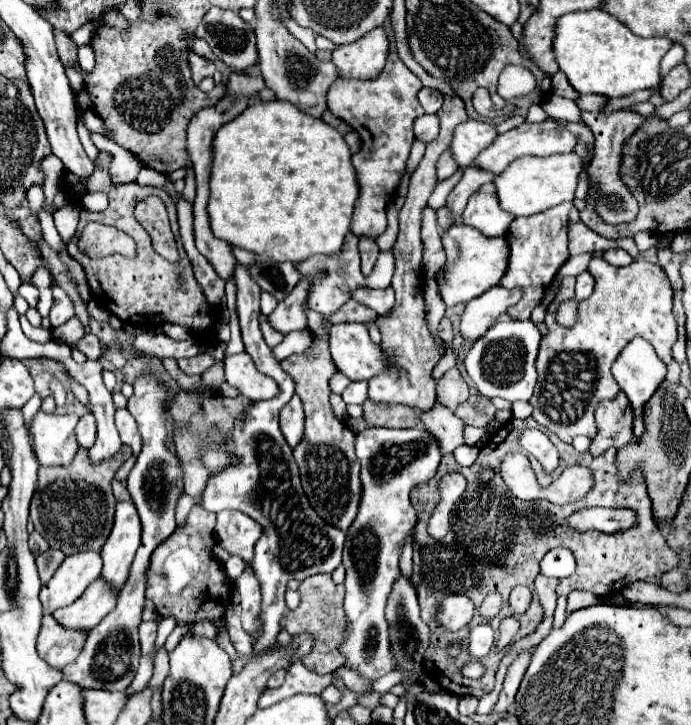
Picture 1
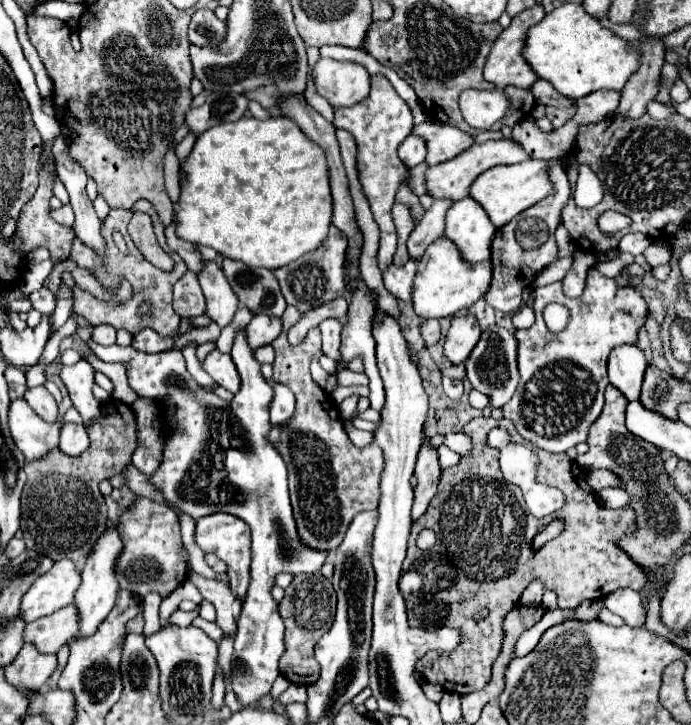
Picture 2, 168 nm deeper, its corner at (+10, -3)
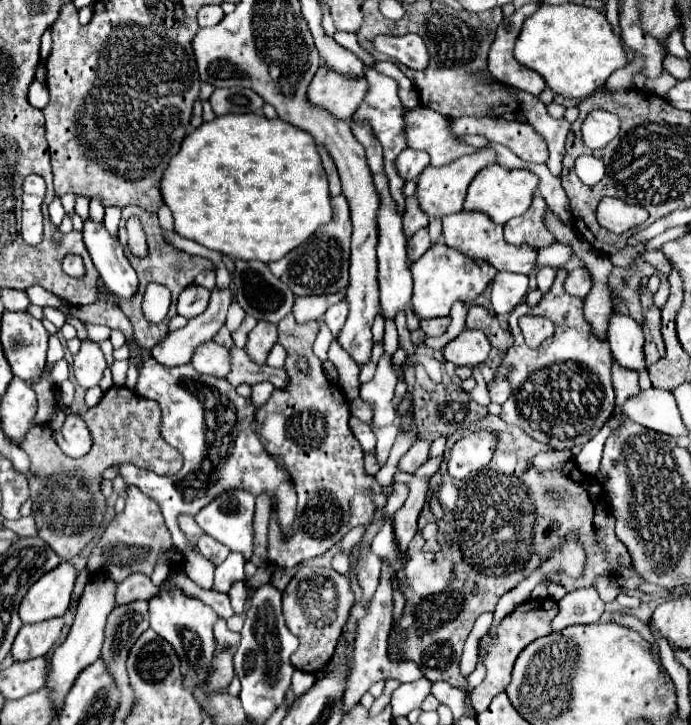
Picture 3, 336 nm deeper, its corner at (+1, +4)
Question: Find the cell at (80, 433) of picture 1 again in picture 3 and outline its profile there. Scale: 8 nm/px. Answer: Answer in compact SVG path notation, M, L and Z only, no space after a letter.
M69 415L59 431L55 431L55 441L67 457L83 457L91 449L91 435L87 425L77 415Z

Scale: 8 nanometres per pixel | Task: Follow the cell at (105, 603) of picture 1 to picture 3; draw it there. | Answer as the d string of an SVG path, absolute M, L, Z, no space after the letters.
M47 619L35 625L23 625L15 637L11 657L13 661L27 661L33 657L43 657L53 649L63 629L63 619Z

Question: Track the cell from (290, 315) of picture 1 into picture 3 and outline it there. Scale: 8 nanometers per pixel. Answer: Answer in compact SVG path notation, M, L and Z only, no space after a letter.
M259 321L257 327L249 333L249 339L247 339L247 345L245 345L245 353L257 365L265 365L267 353L271 351L271 347L275 343L277 343L277 327L267 323L267 321Z

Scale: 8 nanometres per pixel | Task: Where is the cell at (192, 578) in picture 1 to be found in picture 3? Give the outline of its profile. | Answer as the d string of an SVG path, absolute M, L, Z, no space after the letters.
M129 487L125 509L111 519L111 523L105 527L99 543L91 549L89 559L87 559L87 569L89 569L89 575L103 571L103 573L111 575L115 583L121 583L133 571L151 575L153 567L159 559L159 549L167 551L169 565L181 563L181 553L177 547L173 547L173 543L169 539L169 531L165 527L159 505L155 505L155 501L151 501L151 497L147 497L143 491Z

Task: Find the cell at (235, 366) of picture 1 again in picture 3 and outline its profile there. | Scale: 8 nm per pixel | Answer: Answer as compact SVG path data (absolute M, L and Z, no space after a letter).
M207 341L199 345L191 357L191 365L203 373L213 377L225 377L231 371L231 357L229 349L215 341Z

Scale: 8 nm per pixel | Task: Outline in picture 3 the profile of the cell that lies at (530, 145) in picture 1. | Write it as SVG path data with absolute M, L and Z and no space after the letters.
M481 149L479 153L473 155L465 155L449 165L443 167L427 167L419 179L417 179L417 191L415 197L419 201L419 209L423 209L423 213L427 213L429 217L445 217L445 215L453 215L463 211L463 201L465 201L465 193L467 193L467 185L473 181L473 177L487 165L495 163L495 151L493 149Z

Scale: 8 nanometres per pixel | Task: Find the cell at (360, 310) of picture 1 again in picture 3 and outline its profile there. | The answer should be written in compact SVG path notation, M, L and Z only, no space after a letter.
M343 293L319 295L319 297L297 297L293 315L299 323L307 323L307 321L321 317L327 311L327 307L331 307L333 303L337 303L341 299L343 299Z

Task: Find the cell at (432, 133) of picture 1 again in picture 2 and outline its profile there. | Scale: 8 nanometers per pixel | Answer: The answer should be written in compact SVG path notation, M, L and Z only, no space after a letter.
M410 134L410 136L406 136L406 140L400 144L398 156L400 156L400 160L404 162L404 166L414 168L414 166L418 166L420 162L424 162L424 158L426 158L426 142L424 142L422 138Z

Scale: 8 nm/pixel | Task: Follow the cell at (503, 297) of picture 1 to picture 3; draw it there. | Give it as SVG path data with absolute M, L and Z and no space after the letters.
M465 329L459 337L443 349L443 363L453 363L457 367L477 367L489 357L491 345L483 331Z

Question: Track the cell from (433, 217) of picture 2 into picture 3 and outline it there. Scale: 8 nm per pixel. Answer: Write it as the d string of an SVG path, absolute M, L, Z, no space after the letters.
M419 229L407 243L407 261L413 263L417 261L427 249L431 247L431 241L429 241L429 229Z

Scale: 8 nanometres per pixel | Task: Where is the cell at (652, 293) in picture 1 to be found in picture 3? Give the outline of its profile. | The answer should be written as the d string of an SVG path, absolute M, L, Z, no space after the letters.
M557 271L557 279L553 283L553 287L549 289L549 293L545 293L541 297L541 301L533 307L535 315L543 315L547 319L553 321L555 325L555 333L549 339L545 339L536 349L529 349L523 343L517 343L517 307L509 313L509 331L515 337L513 347L505 353L501 365L497 367L497 373L503 375L503 379L509 381L511 385L511 397L505 401L503 405L503 421L521 427L527 435L531 435L533 439L547 443L553 449L573 449L575 445L585 445L591 437L595 437L595 433L599 433L599 429L603 427L603 423L613 415L615 409L615 393L613 393L613 385L611 385L611 349L607 341L599 341L593 333L591 327L587 325L581 309L583 309L583 299L579 297L571 297L567 293L563 293L563 279L565 279L565 271Z

